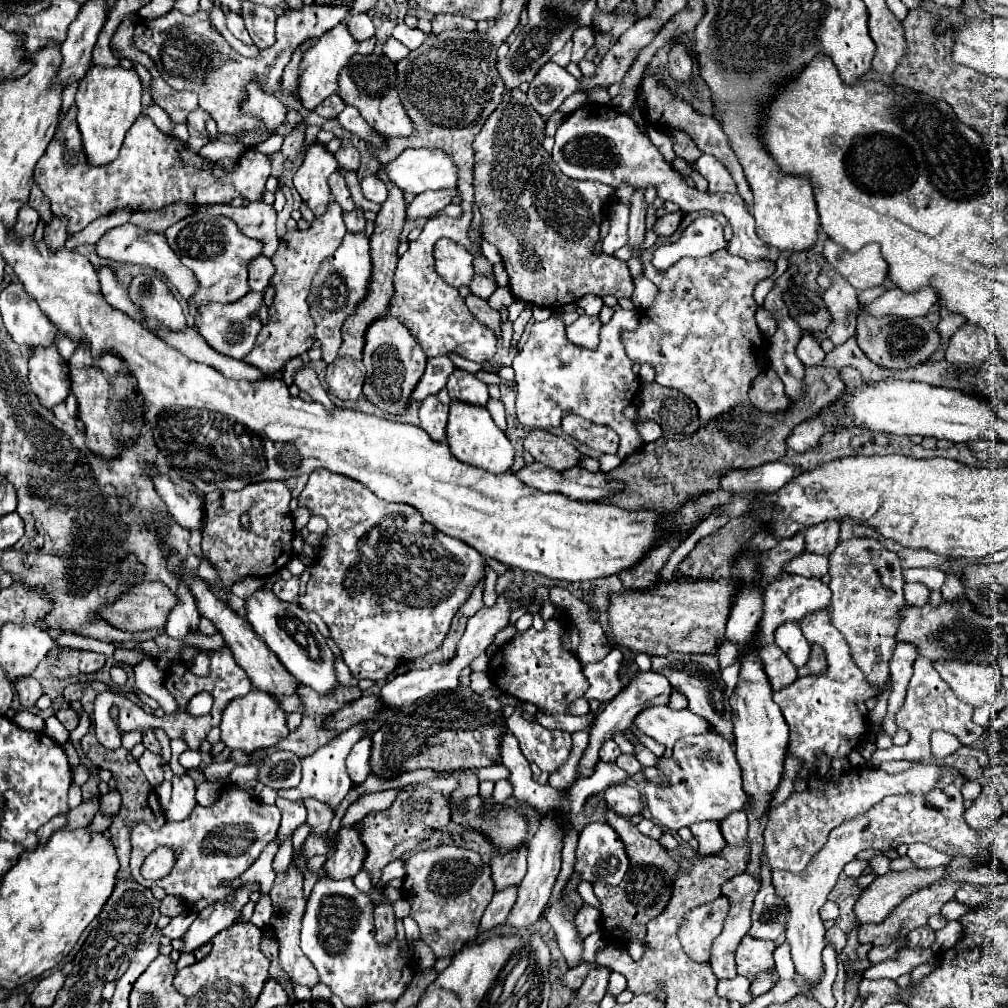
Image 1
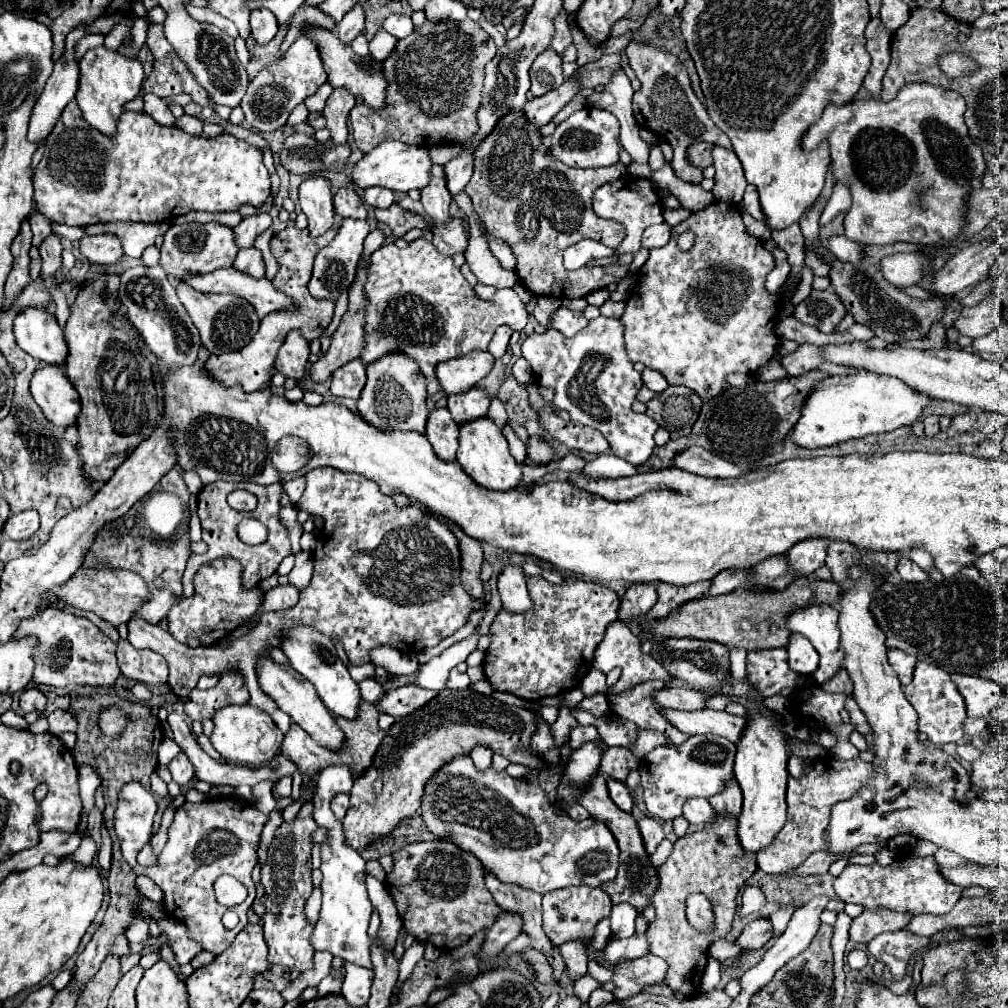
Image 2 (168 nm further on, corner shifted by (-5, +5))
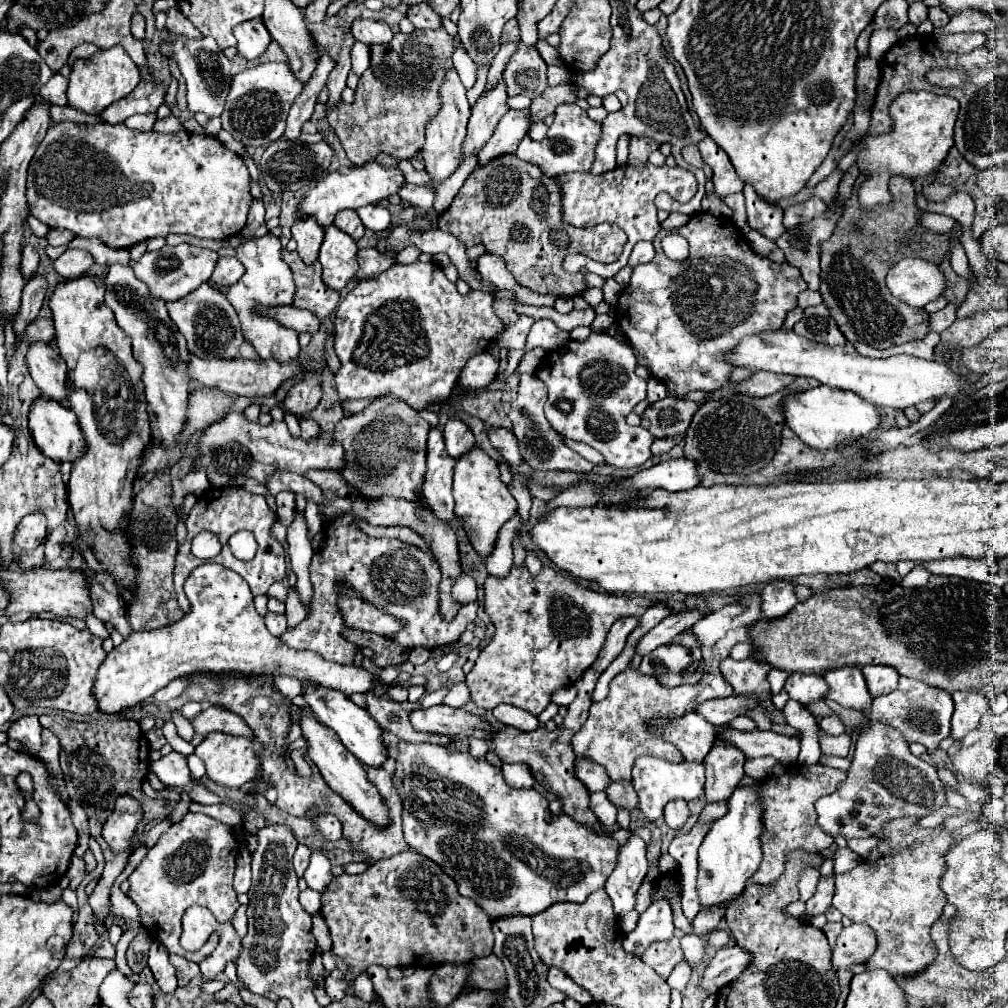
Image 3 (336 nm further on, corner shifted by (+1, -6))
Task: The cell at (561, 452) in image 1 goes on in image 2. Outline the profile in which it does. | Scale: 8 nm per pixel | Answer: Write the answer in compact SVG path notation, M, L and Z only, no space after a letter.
M529 437L527 443L525 443L525 449L527 449L527 457L539 465L547 465L551 459L553 459L553 449L539 437Z

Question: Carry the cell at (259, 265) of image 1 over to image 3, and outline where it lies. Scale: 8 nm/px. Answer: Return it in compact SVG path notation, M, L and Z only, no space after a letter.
M219 258L211 280L215 280L221 286L233 286L243 274L245 274L245 266L237 258Z

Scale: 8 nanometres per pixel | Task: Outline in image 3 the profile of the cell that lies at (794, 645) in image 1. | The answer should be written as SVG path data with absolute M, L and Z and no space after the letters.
M791 672L785 682L785 692L791 700L797 700L799 704L811 704L815 700L825 698L827 684L821 674L803 674L803 672Z

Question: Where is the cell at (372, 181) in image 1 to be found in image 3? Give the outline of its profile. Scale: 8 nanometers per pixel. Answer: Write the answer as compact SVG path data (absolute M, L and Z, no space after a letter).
M367 204L365 208L357 210L361 222L365 228L379 232L379 230L387 230L391 226L391 218L389 218L389 210L383 204Z

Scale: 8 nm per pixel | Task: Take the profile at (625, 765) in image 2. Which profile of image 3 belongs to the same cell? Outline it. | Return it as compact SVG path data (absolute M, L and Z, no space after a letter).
M619 780L619 782L611 782L607 786L607 796L615 806L623 806L627 810L637 808L637 792L631 784L631 780Z

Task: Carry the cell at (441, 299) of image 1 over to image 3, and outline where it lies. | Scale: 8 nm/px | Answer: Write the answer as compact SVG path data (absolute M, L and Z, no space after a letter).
M419 260L413 264L393 264L377 278L359 280L339 304L333 322L335 352L343 364L335 376L339 400L393 394L409 402L415 410L425 410L447 400L465 362L475 354L483 354L505 330L505 324L493 310L493 296L481 290L461 296L439 264Z

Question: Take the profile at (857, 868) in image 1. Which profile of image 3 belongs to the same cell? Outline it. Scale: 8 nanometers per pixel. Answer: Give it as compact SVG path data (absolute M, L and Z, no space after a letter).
M909 818L893 820L893 824L877 836L885 836L885 840L861 866L835 876L833 906L853 922L865 922L877 932L879 946L867 960L869 970L881 968L891 976L913 974L919 972L921 966L929 966L935 954L929 930L947 904L947 896L939 888L939 878L945 872L945 848L953 846L955 840L951 832L941 830L941 826L921 830L917 822Z

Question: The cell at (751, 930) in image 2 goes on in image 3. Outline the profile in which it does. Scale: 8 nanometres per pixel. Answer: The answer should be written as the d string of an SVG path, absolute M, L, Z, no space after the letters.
M725 946L721 948L715 958L709 962L703 974L703 988L717 992L727 986L731 980L741 976L749 964L753 962L753 954L741 946Z

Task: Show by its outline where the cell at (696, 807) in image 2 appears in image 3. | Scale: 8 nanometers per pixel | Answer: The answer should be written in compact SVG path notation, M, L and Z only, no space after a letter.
M671 800L665 806L665 822L669 828L673 830L681 830L685 826L685 822L691 818L691 810L687 806L685 800Z

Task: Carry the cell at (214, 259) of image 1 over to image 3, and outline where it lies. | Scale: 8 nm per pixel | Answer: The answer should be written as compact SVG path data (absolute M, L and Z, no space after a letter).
M165 244L161 250L155 252L145 252L139 262L131 262L133 272L139 280L143 280L149 286L149 292L153 298L161 298L165 302L169 300L179 300L197 290L201 284L205 284L219 260L219 254L209 250L209 248L199 248L193 244L179 244L179 246L169 246Z

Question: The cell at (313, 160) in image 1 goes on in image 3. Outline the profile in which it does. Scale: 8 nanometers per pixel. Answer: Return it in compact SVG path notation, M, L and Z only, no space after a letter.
M313 216L297 218L293 228L293 238L297 240L297 252L305 264L311 264L319 256L319 248L323 242L323 226L317 224Z

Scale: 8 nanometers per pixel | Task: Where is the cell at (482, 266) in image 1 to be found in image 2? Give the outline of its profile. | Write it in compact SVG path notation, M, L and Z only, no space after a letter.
M471 19L461 21L425 21L421 27L415 27L415 33L407 39L399 39L393 53L383 61L383 73L387 77L387 105L383 109L371 109L369 105L355 105L349 113L353 127L353 137L357 147L363 153L369 153L385 139L403 141L417 147L439 147L439 145L459 145L469 139L477 129L477 109L483 89L483 67L495 57L495 43L479 29Z

